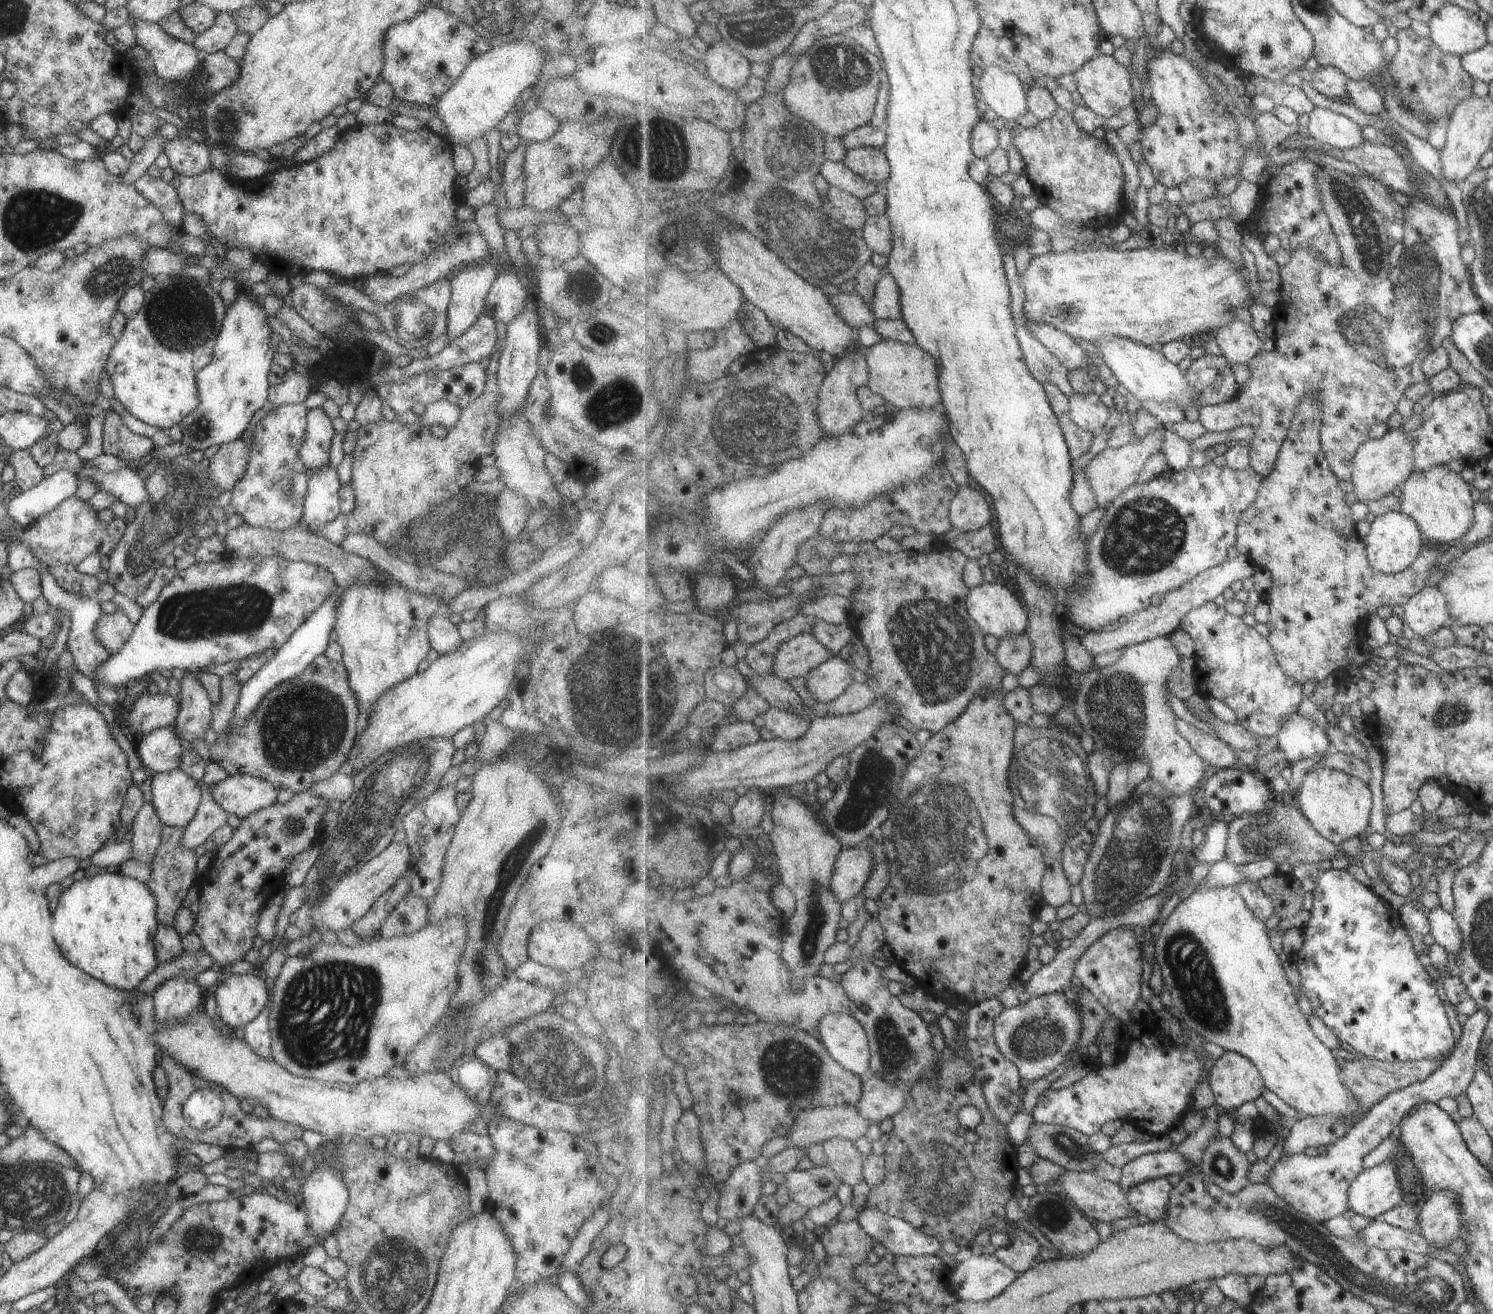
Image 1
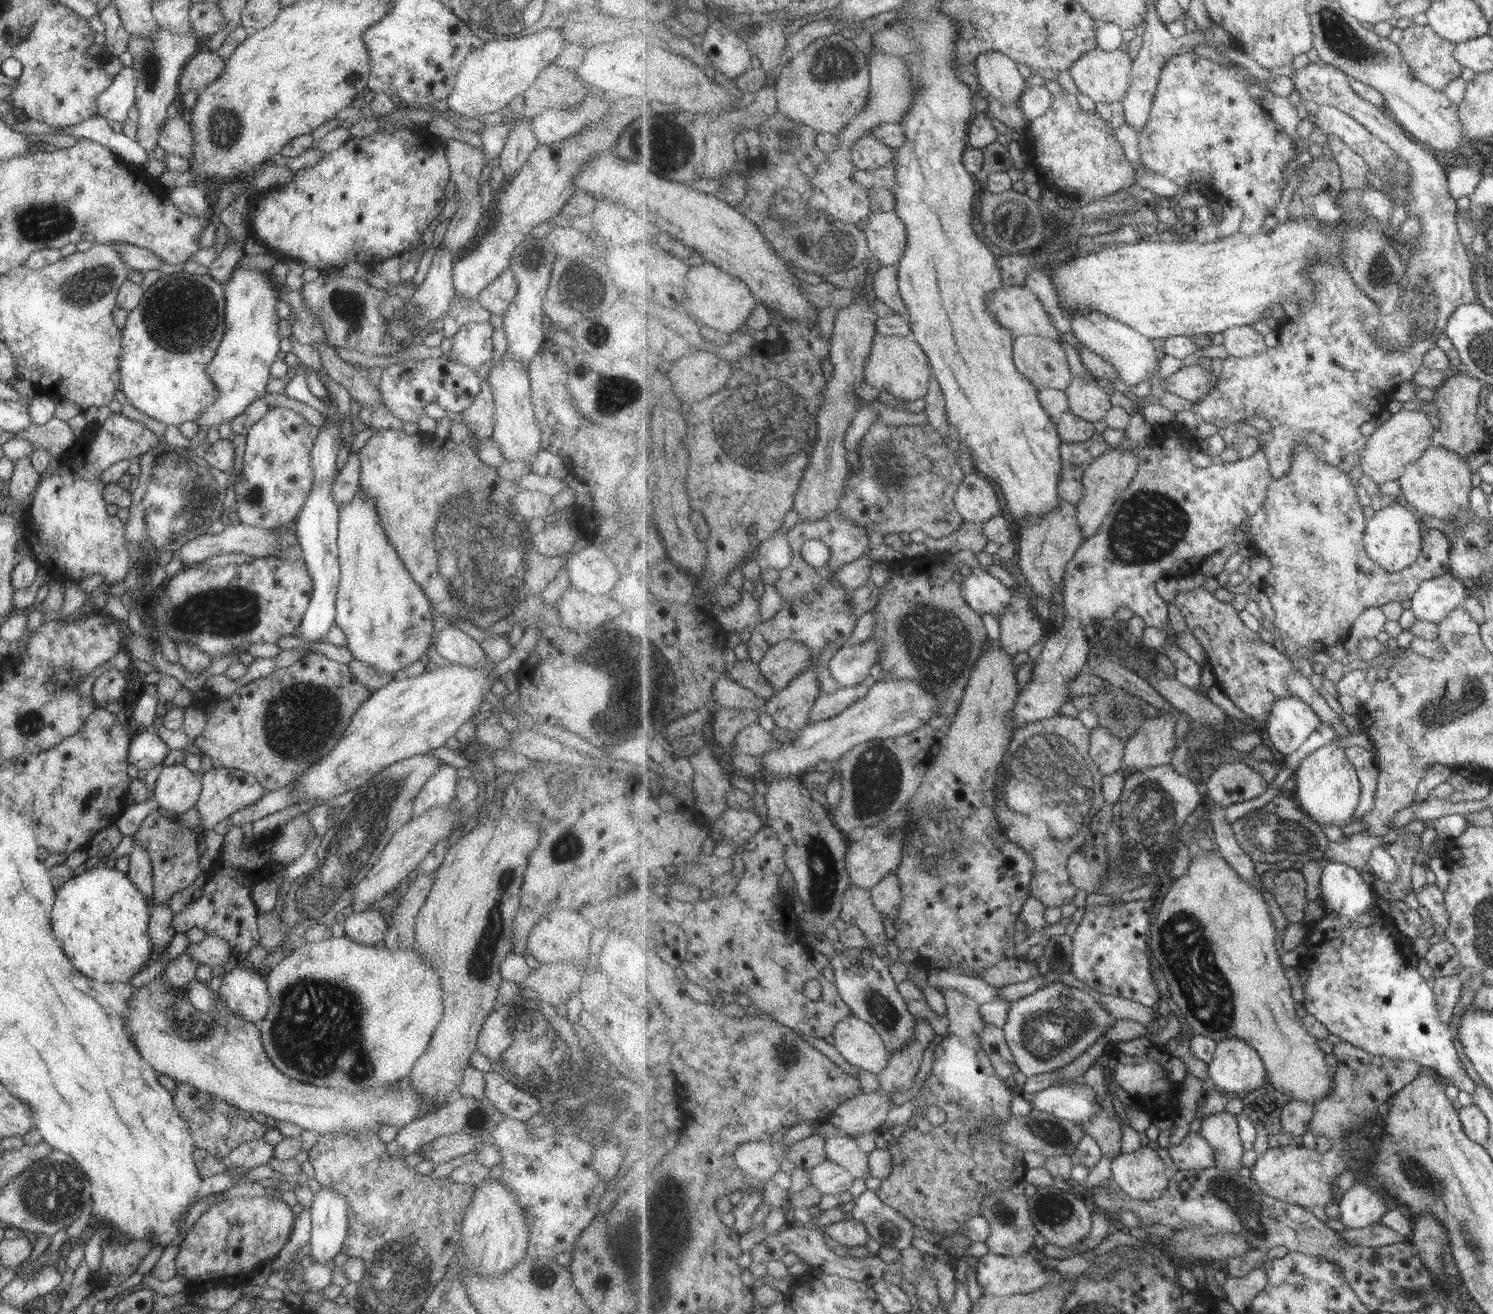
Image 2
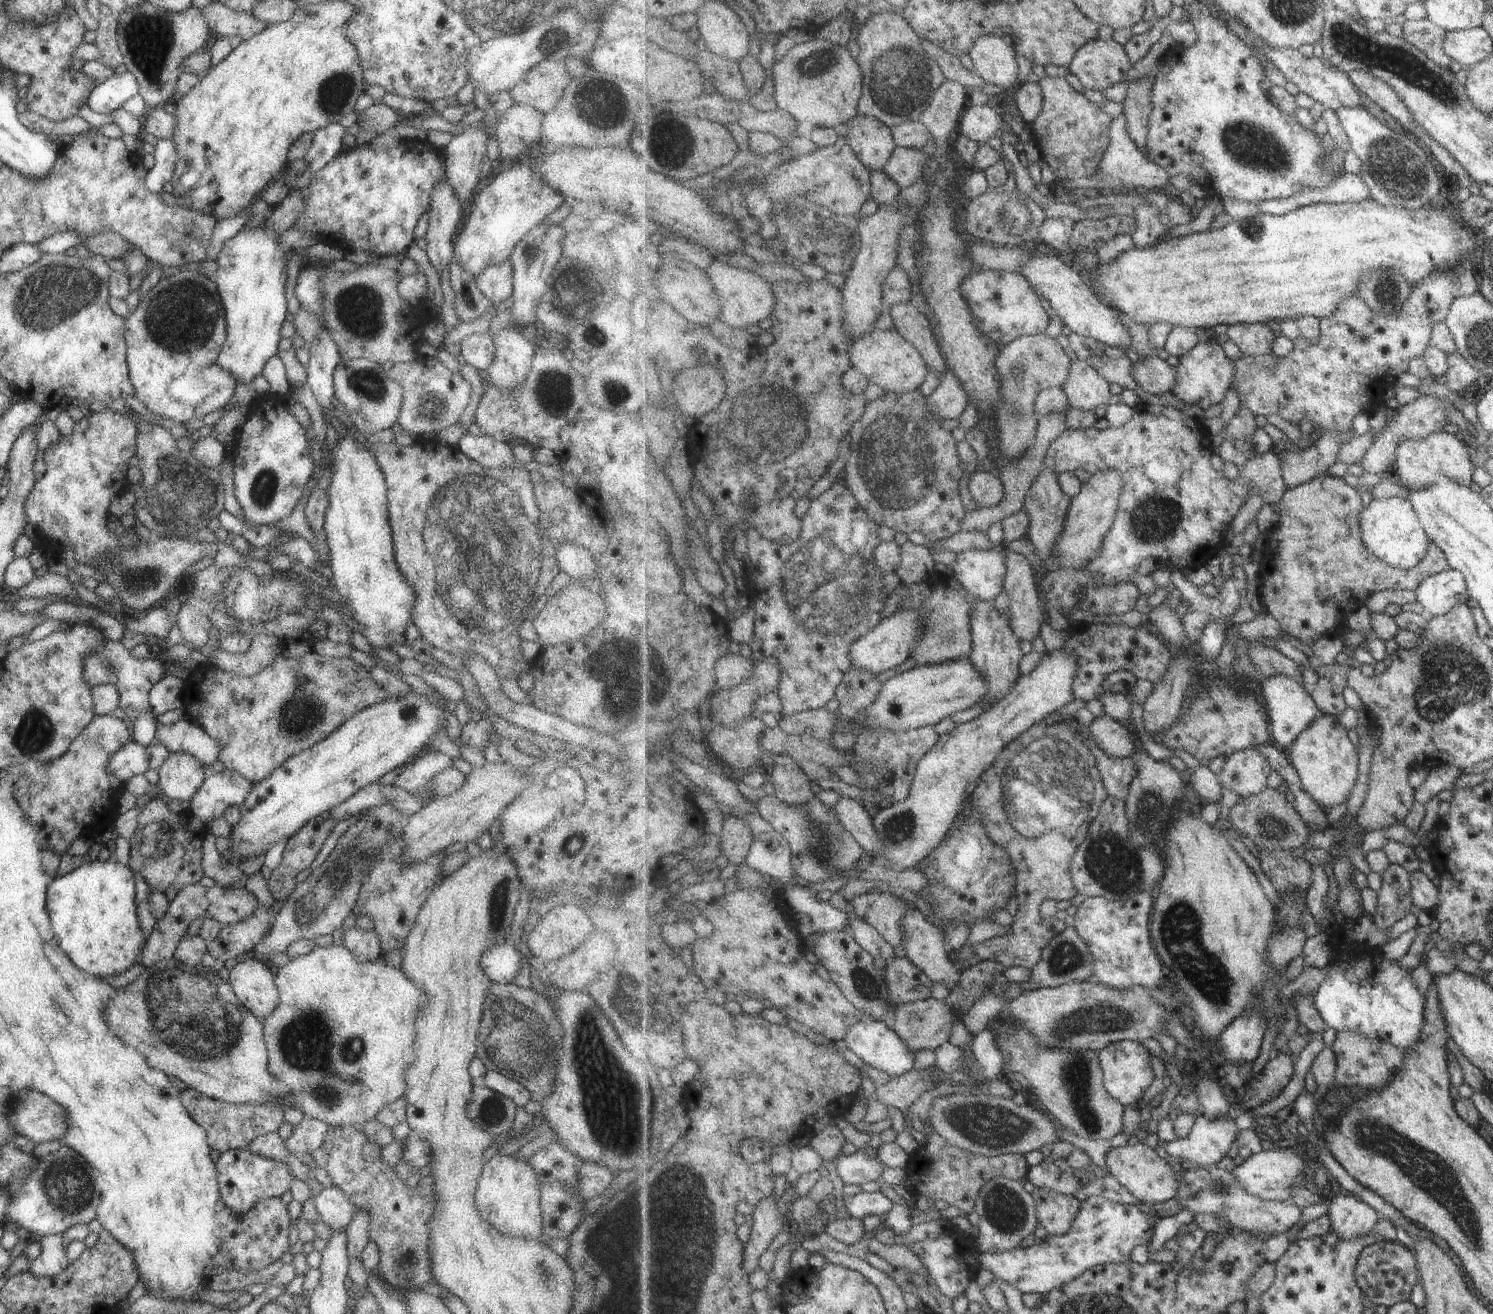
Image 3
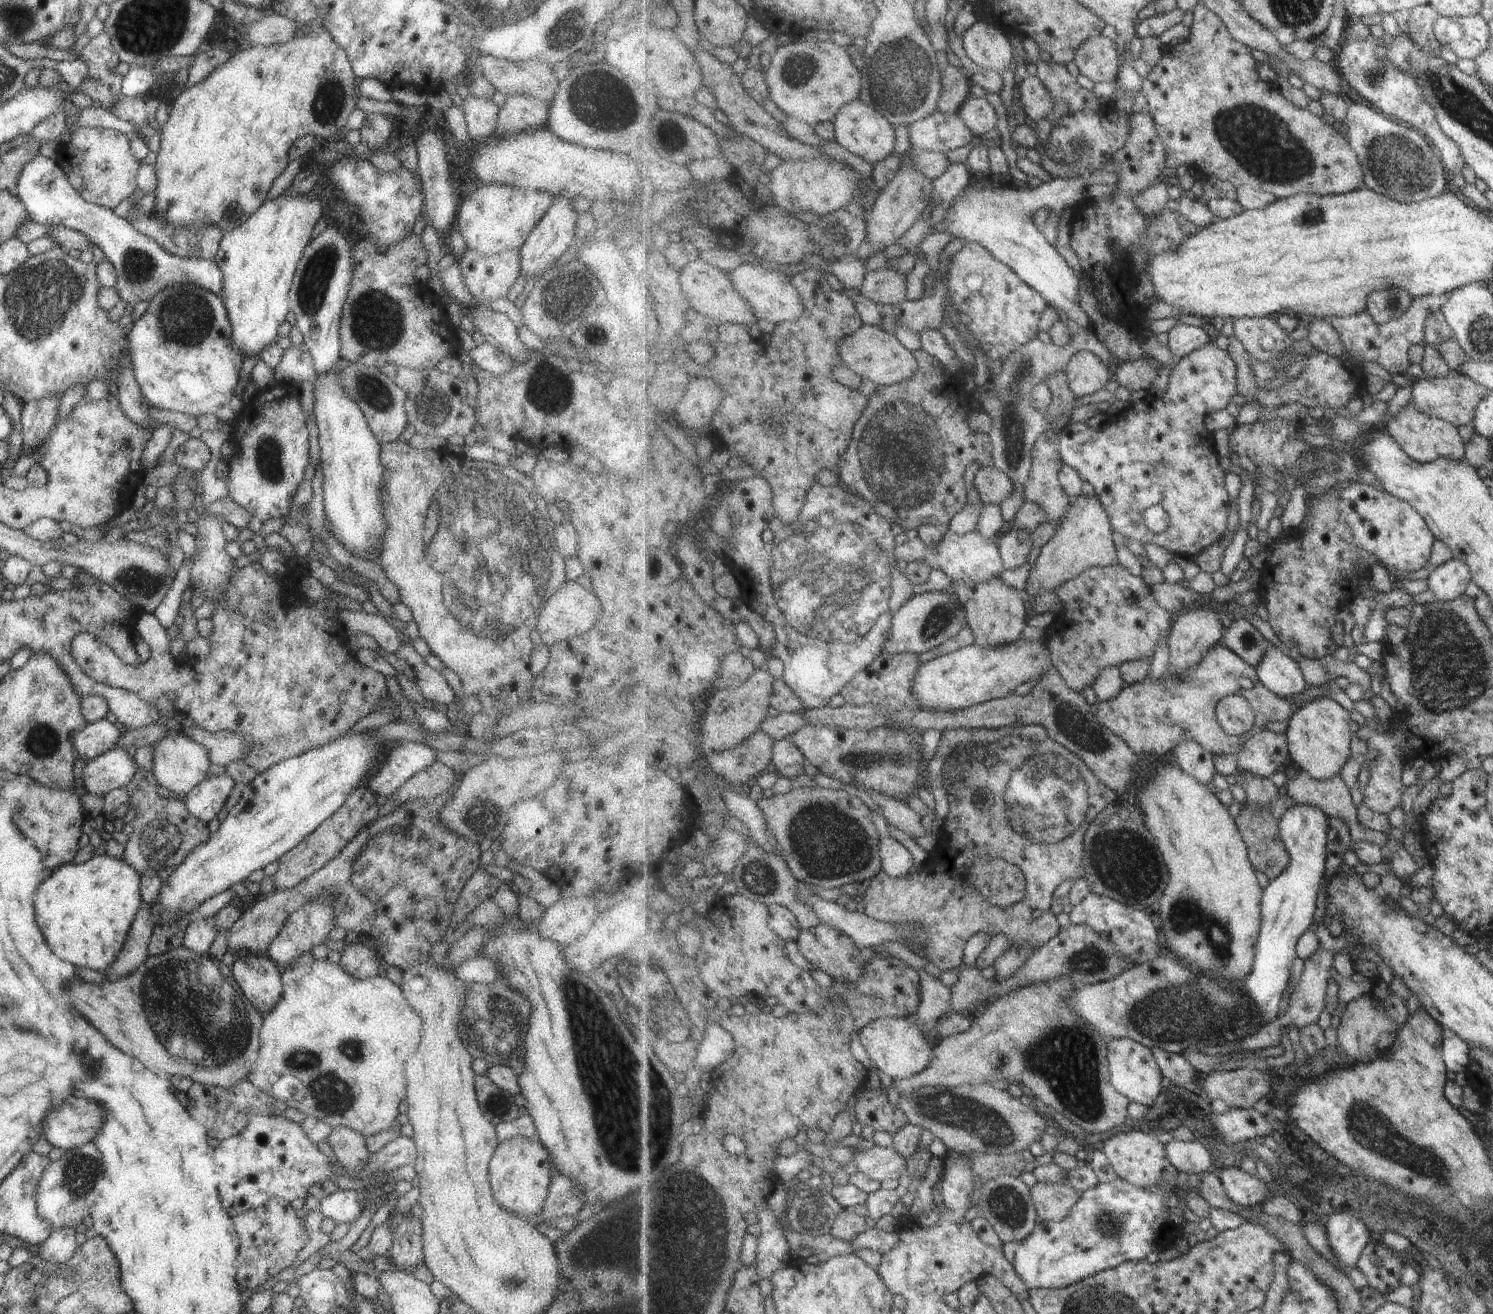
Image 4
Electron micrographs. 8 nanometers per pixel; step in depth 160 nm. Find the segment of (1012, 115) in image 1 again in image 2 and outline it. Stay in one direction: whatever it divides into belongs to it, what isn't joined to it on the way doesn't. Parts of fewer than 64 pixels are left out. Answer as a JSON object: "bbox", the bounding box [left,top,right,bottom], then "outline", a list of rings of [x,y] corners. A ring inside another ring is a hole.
{"bbox":[976,51,1029,106],"outline":[[[990,51],[981,54],[976,62],[979,79],[999,101],[1021,106],[1022,97],[1029,88],[1029,83],[1020,74],[1019,63],[1011,56],[1000,51]]]}

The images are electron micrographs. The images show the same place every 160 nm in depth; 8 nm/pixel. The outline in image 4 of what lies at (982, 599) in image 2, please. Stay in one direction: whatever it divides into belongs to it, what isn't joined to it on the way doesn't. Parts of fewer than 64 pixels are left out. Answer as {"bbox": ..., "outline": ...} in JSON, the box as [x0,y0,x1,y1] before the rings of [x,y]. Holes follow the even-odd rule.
{"bbox":[897,531,1007,583],"outline":[[[947,531],[943,533],[941,543],[931,546],[928,546],[922,538],[916,537],[898,548],[897,553],[902,560],[908,563],[927,562],[932,568],[942,570],[953,582],[958,580],[967,583],[981,583],[994,577],[1002,577],[1002,573],[1007,569],[997,541],[985,538],[976,531],[967,535],[957,535]]]}

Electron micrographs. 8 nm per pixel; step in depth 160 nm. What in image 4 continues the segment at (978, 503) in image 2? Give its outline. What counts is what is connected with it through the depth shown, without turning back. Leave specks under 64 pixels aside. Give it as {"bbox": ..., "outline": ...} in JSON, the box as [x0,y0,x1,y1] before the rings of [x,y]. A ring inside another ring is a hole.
{"bbox":[974,465,1015,505],"outline":[[[995,465],[982,466],[977,472],[974,484],[978,487],[984,504],[1001,505],[1015,491],[1012,477]]]}

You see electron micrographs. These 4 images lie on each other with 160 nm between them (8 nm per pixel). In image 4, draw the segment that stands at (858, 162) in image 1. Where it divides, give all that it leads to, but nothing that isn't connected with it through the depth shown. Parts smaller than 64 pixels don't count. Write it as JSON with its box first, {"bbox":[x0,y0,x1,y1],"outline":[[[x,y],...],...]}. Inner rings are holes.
{"bbox":[835,98,896,166],"outline":[[[861,98],[843,106],[835,120],[837,142],[873,166],[896,155],[896,130],[893,124],[874,106]]]}

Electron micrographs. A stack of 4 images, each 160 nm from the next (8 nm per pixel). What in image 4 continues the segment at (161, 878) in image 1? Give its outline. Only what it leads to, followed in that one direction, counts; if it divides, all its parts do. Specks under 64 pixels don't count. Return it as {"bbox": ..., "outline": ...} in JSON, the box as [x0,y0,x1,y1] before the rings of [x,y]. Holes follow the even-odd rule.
{"bbox":[124,767,212,876],"outline":[[[138,767],[124,788],[129,794],[126,803],[136,811],[133,832],[125,845],[124,860],[135,868],[140,876],[146,869],[156,872],[166,866],[175,869],[193,848],[209,839],[212,832],[207,823],[190,815],[184,801],[167,799],[158,794],[159,784],[154,779],[152,770]]]}

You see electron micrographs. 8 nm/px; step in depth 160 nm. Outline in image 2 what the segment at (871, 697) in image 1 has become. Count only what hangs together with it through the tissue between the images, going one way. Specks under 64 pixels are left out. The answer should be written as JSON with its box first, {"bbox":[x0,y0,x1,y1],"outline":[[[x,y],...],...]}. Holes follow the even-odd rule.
{"bbox":[811,683,871,724],"outline":[[[863,683],[855,687],[841,688],[835,693],[825,693],[819,696],[814,710],[811,712],[811,724],[824,722],[834,717],[840,716],[845,710],[850,708],[852,703],[868,696],[871,688]]]}

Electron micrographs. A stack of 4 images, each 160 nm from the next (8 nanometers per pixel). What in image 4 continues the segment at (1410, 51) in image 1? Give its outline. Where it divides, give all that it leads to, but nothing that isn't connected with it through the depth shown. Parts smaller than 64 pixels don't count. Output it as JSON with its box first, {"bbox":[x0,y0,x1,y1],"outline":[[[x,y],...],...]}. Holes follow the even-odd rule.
{"bbox":[1408,2,1440,49],"outline":[[[1431,2],[1412,10],[1412,15],[1408,22],[1409,32],[1412,38],[1426,49],[1440,48],[1439,40],[1435,37],[1434,31],[1434,24],[1439,15],[1439,12],[1432,6]]]}

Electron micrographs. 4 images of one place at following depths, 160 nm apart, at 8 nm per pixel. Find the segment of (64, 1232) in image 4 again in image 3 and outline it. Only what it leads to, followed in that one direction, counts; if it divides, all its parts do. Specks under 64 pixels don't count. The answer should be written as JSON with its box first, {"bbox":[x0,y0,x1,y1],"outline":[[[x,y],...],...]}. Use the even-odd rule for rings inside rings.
{"bbox":[29,1233,68,1277],"outline":[[[60,1233],[42,1238],[40,1255],[31,1260],[29,1271],[35,1277],[52,1277],[59,1275],[68,1265],[64,1235]]]}

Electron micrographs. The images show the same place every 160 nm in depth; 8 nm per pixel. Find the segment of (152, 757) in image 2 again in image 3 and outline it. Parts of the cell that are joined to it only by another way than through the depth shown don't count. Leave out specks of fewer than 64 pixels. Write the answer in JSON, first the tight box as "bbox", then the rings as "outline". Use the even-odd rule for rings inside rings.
{"bbox":[107,740,149,782],"outline":[[[134,740],[124,743],[110,758],[107,770],[126,782],[136,775],[143,775],[149,769],[146,747]]]}

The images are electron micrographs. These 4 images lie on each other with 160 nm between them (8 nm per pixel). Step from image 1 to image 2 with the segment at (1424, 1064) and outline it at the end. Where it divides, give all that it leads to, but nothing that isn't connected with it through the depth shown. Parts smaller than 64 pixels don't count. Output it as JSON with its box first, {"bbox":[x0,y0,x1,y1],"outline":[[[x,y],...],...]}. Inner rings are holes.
{"bbox":[1310,1040,1424,1142],"outline":[[[1344,1040],[1334,1046],[1334,1053],[1339,1060],[1334,1073],[1335,1086],[1330,1096],[1314,1104],[1315,1117],[1310,1128],[1314,1136],[1324,1135],[1333,1142],[1344,1139],[1348,1131],[1357,1132],[1382,1104],[1388,1104],[1391,1097],[1412,1084],[1424,1070],[1419,1062],[1375,1055]]]}

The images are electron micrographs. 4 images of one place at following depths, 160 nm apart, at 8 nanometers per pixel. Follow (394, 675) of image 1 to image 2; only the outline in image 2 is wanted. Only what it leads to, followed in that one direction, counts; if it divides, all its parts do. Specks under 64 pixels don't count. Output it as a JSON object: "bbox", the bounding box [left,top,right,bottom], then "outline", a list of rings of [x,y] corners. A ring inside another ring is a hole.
{"bbox":[335,489,435,681],"outline":[[[358,489],[354,498],[350,502],[343,504],[339,507],[339,563],[340,563],[340,578],[337,584],[336,599],[336,610],[335,622],[343,630],[346,638],[348,639],[348,644],[346,647],[353,654],[354,659],[361,660],[372,665],[384,678],[388,681],[393,676],[393,672],[399,672],[407,665],[415,660],[418,660],[426,648],[430,645],[430,638],[435,634],[434,631],[434,614],[433,614],[433,602],[429,600],[424,589],[412,578],[412,575],[406,570],[405,564],[402,559],[398,556],[396,549],[393,544],[389,542],[382,525],[380,524],[380,519],[377,513],[377,508],[375,507],[375,500],[368,495],[362,489]]]}

